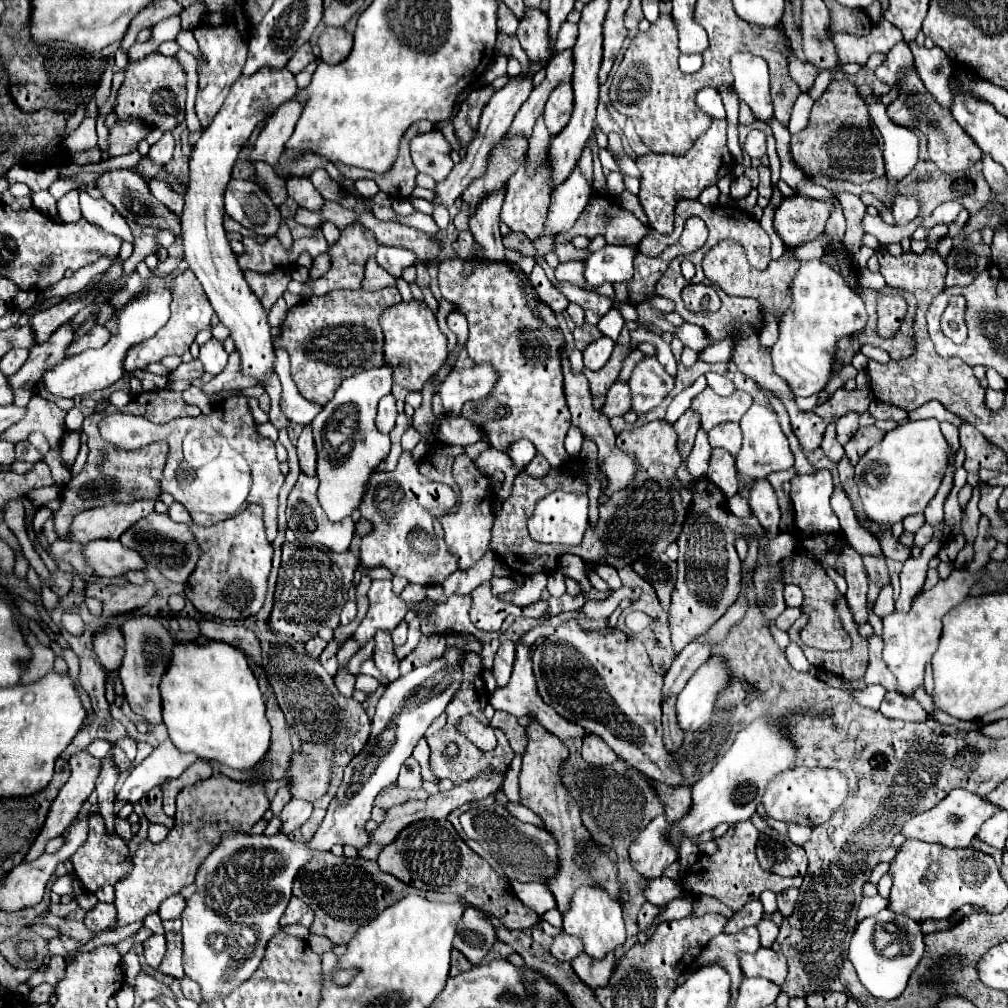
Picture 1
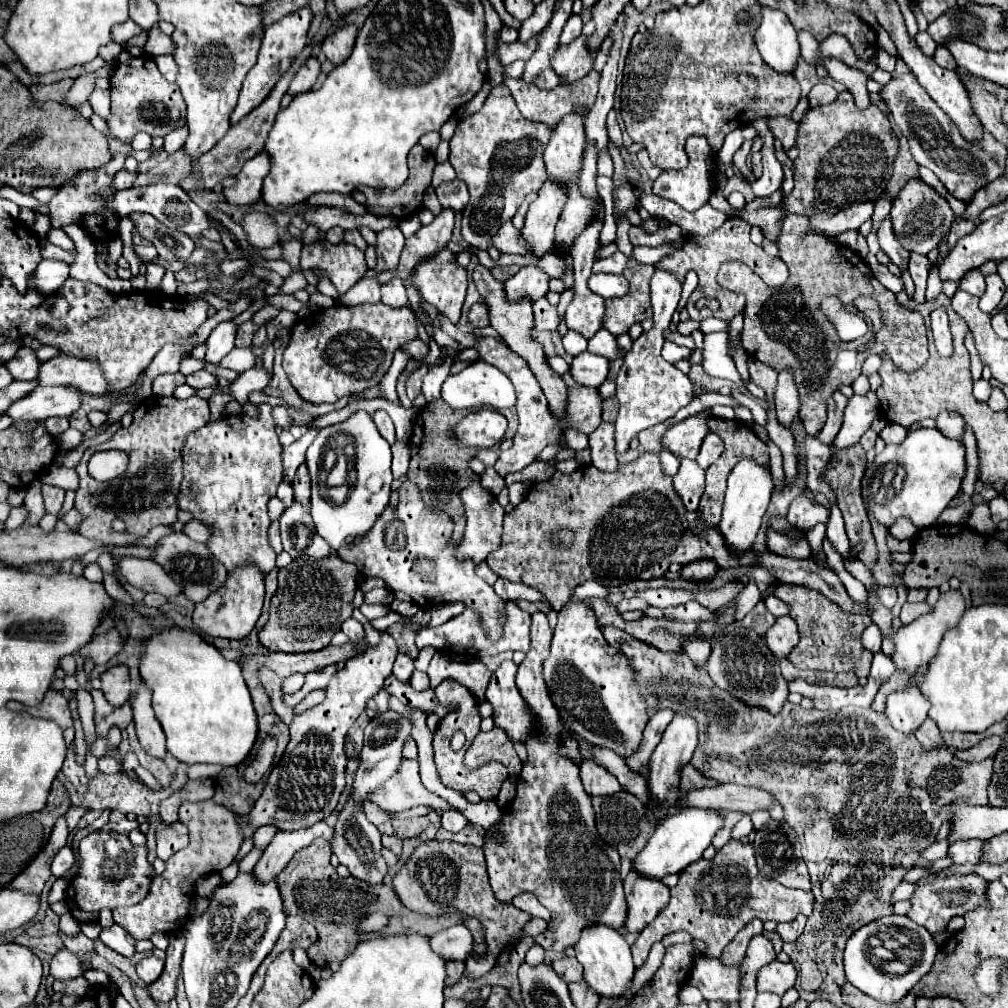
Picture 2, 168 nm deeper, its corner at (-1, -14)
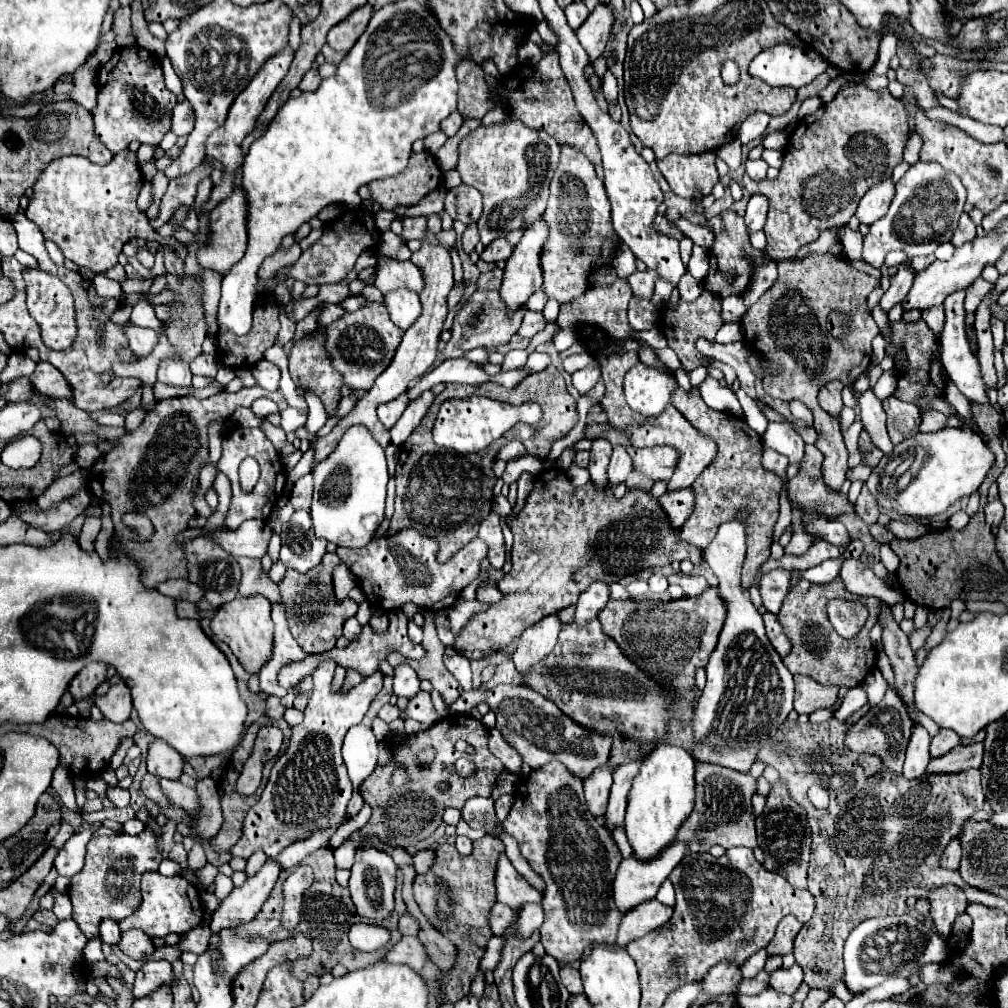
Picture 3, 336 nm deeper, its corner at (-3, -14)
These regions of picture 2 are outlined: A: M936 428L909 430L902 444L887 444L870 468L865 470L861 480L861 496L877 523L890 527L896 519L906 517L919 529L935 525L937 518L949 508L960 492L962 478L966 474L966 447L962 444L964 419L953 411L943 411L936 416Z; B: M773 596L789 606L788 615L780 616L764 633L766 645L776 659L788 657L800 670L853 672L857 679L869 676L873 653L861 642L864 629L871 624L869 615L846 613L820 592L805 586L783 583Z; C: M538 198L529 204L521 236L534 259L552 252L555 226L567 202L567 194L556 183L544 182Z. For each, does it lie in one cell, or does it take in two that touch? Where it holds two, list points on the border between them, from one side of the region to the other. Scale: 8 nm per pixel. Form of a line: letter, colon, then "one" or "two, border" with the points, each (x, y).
A: two, border (935, 428), (948, 437), (958, 438), (961, 441)
B: two, border (786, 615), (796, 624), (798, 633), (798, 641), (787, 654), (788, 656)
C: one

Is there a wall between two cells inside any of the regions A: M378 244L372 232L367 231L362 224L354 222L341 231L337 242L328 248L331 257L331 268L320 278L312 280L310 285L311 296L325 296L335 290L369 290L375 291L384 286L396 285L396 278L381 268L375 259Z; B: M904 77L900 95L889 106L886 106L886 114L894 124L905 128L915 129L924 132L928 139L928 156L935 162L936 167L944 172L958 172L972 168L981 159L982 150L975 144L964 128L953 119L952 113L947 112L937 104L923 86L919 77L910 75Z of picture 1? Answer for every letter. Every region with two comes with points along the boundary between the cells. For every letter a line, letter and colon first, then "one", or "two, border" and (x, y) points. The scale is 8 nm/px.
A: two, border (374, 257), (372, 256), (364, 266), (364, 275), (361, 282), (362, 288)
B: one

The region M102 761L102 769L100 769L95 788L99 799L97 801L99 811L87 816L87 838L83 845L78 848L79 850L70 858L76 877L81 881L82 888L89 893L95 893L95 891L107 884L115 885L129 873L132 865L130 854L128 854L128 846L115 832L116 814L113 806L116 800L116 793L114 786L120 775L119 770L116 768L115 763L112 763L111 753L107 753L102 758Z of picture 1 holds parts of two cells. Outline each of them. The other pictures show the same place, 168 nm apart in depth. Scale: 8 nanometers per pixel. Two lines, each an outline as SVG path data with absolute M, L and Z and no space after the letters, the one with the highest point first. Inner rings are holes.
M107 753L102 758L102 761L103 765L96 781L95 792L97 793L99 799L97 801L99 808L98 814L103 819L106 835L111 837L116 835L116 814L113 810L114 801L116 800L114 786L120 774L119 770L115 766L115 763L112 763L111 753Z
M98 812L87 816L88 833L83 845L78 848L71 862L76 877L81 881L81 886L86 892L95 893L99 888L110 884L115 885L129 873L132 865L128 846L119 835L109 837L105 833L104 822Z

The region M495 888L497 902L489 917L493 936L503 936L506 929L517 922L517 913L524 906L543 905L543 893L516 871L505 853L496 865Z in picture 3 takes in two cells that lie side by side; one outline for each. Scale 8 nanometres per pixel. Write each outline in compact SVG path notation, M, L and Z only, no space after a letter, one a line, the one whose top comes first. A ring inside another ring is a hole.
M505 853L501 854L496 865L495 888L497 901L517 913L526 905L543 905L543 893L516 871Z
M496 902L489 917L489 924L493 930L493 936L503 936L506 929L517 922L517 912L510 906Z

